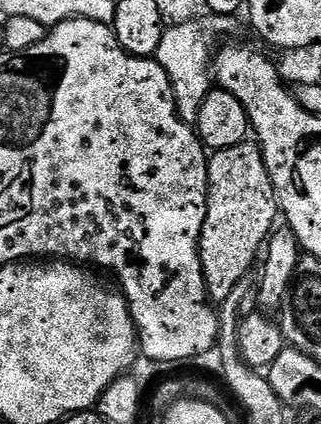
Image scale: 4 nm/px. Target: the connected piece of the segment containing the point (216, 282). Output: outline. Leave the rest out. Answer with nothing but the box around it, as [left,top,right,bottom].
[199,141,280,305]

